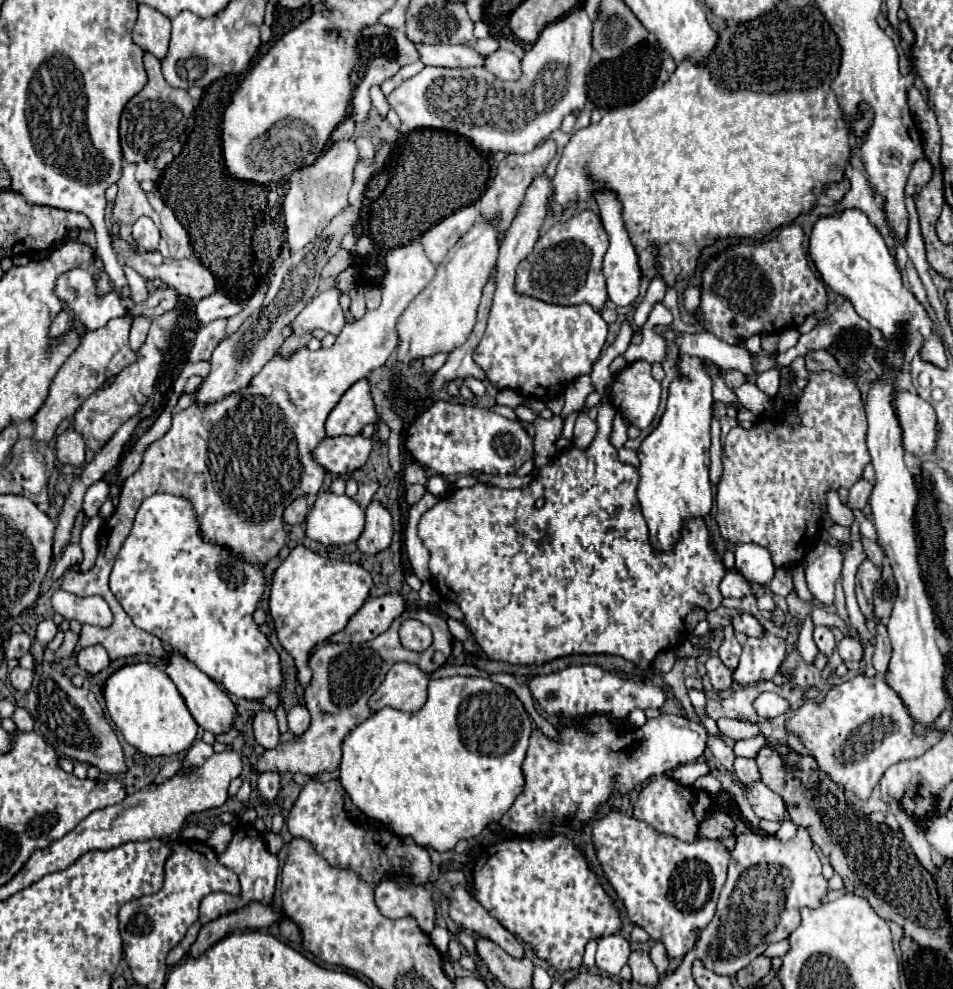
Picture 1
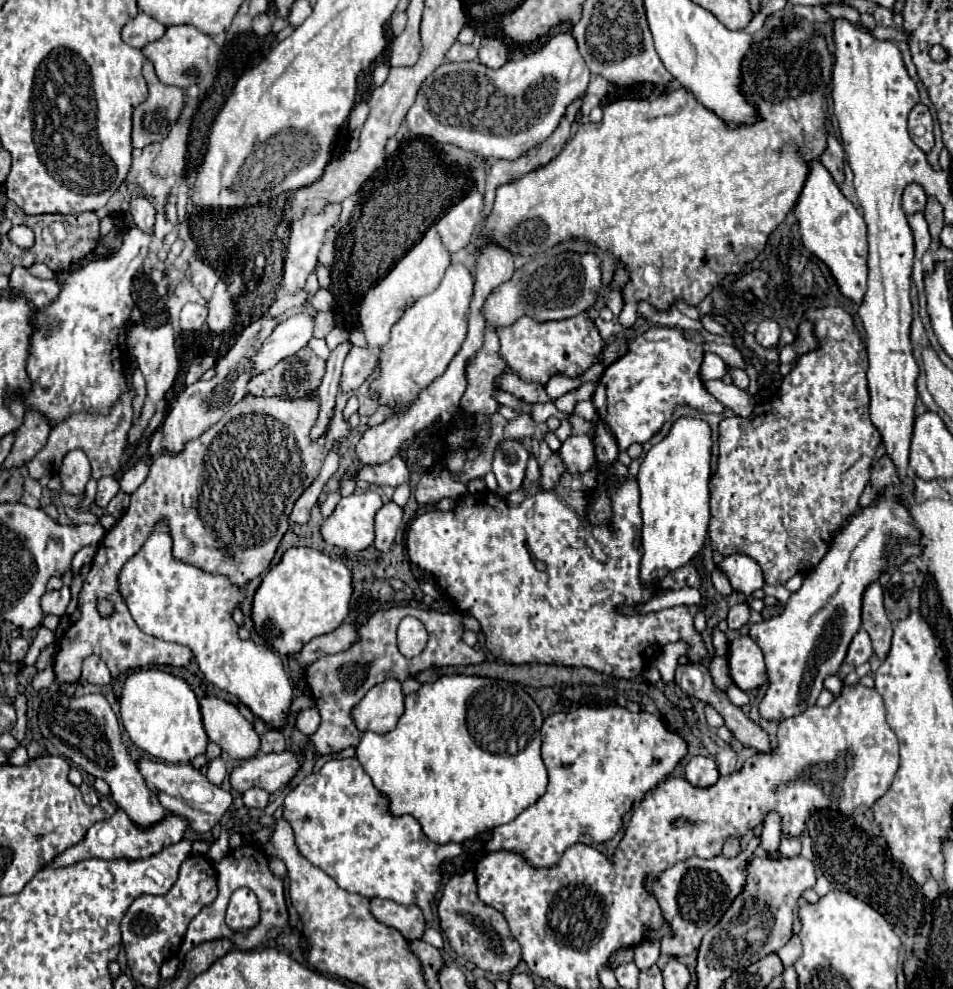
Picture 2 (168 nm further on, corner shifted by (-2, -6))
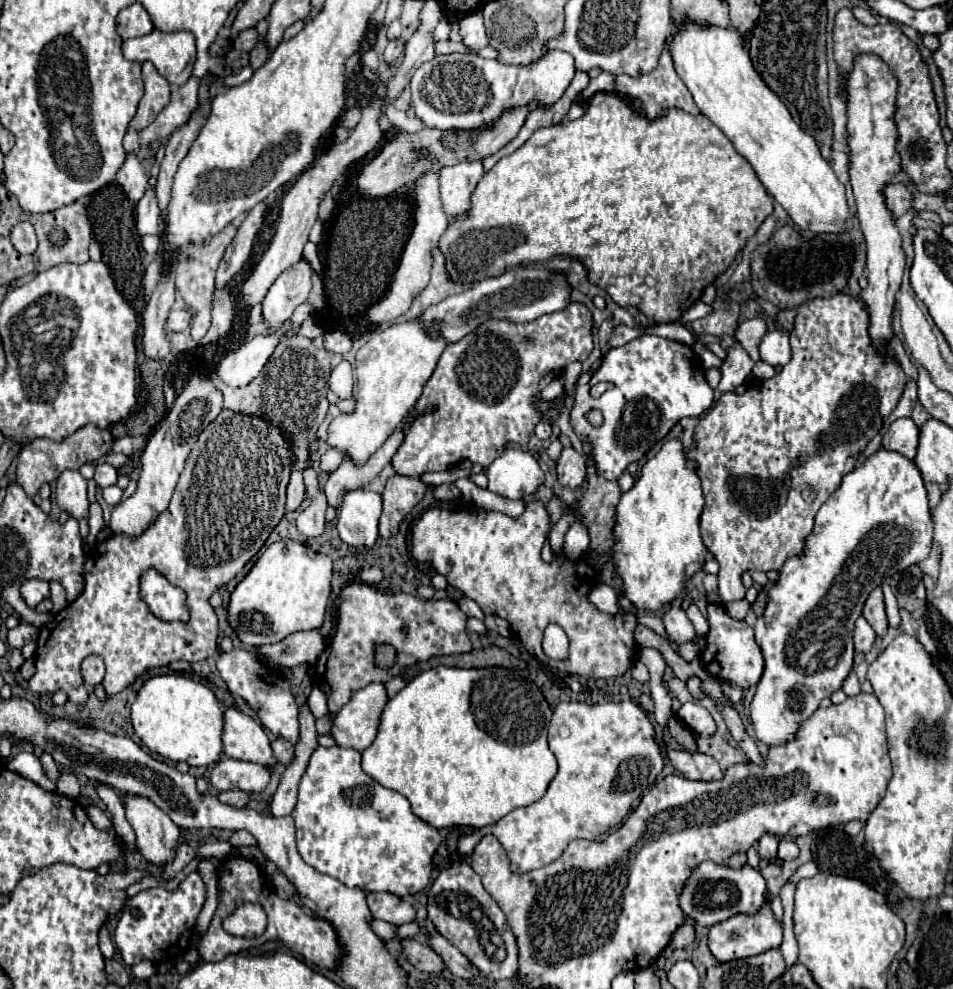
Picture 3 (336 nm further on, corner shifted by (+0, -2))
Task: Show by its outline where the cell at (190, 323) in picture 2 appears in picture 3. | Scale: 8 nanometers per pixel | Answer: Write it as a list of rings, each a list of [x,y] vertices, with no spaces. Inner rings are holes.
[[[172,310],[166,320],[166,332],[182,332],[190,326],[190,312],[188,310]]]

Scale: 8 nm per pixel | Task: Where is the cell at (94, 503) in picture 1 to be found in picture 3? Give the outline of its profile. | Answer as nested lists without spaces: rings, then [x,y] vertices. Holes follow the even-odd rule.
[[[98,464],[96,466],[96,472],[94,472],[94,480],[100,488],[106,488],[106,486],[112,486],[116,484],[116,478],[118,478],[118,472],[112,464]]]

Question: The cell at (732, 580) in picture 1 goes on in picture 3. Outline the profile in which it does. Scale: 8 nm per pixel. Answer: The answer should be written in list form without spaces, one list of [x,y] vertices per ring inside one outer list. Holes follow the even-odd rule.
[[[596,584],[594,590],[588,594],[588,602],[594,604],[604,614],[612,614],[614,616],[614,614],[620,612],[618,596],[608,584]]]

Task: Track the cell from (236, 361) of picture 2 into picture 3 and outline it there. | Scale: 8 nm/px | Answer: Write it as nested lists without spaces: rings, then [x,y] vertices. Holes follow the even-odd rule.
[[[194,376],[188,382],[188,386],[182,390],[182,394],[176,398],[174,406],[170,408],[168,416],[162,420],[158,430],[150,436],[140,456],[142,468],[140,468],[136,492],[130,498],[124,498],[122,502],[118,502],[112,510],[112,518],[108,526],[116,534],[138,538],[168,508],[172,492],[184,470],[184,462],[188,454],[192,452],[192,446],[198,440],[198,434],[218,416],[220,410],[222,410],[222,394],[220,390],[214,390],[214,382],[206,376]]]

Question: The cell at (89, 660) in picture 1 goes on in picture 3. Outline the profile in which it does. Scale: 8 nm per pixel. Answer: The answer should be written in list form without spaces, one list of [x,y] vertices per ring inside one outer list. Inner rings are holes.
[[[88,656],[84,662],[82,662],[82,676],[84,676],[84,682],[90,684],[90,686],[96,686],[102,682],[104,678],[104,662],[100,656]]]

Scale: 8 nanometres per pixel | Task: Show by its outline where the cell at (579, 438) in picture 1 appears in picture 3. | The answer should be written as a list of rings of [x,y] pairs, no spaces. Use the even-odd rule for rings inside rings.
[[[572,446],[562,450],[558,464],[558,482],[566,488],[580,488],[586,478],[586,464],[582,454],[578,454]]]

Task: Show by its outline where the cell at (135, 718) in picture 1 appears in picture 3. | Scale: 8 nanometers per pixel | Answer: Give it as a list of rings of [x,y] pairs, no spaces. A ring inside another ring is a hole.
[[[173,672],[146,680],[132,704],[132,724],[142,744],[166,760],[210,766],[222,754],[224,708],[208,686],[187,674]]]

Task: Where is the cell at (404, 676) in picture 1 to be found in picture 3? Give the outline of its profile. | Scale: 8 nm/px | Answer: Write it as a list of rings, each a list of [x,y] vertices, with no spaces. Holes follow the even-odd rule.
[[[370,684],[334,716],[330,736],[334,738],[336,746],[340,748],[352,748],[362,752],[370,746],[376,738],[378,730],[378,718],[388,702],[384,684]]]

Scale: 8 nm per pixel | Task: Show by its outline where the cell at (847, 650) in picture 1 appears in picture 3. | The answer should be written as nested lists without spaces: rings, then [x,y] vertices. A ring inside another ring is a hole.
[[[860,616],[856,620],[856,628],[854,628],[854,646],[856,646],[856,652],[868,652],[872,648],[872,644],[874,644],[874,638],[876,638],[876,632],[864,620],[864,616]]]

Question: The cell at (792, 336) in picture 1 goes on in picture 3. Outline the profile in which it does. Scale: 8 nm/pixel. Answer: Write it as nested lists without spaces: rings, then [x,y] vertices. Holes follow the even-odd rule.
[[[838,292],[832,298],[816,298],[816,300],[810,300],[810,302],[802,304],[796,312],[796,318],[794,318],[794,330],[790,332],[792,360],[776,376],[772,376],[768,380],[762,380],[758,386],[748,388],[744,394],[736,394],[736,392],[722,394],[720,400],[700,418],[698,426],[694,428],[694,448],[690,448],[686,452],[686,456],[696,462],[696,466],[698,466],[696,472],[702,480],[702,490],[704,490],[706,504],[704,504],[704,510],[700,514],[700,534],[702,534],[702,540],[704,540],[706,548],[714,554],[714,558],[720,564],[720,572],[718,572],[718,596],[720,596],[720,600],[732,602],[732,600],[744,598],[746,588],[742,586],[741,578],[746,570],[762,570],[762,572],[780,570],[782,562],[786,562],[786,558],[790,554],[800,554],[802,552],[804,538],[812,532],[814,516],[816,516],[818,508],[840,486],[844,474],[848,474],[856,466],[858,454],[880,432],[880,428],[884,424],[884,418],[896,408],[896,404],[898,404],[898,400],[904,392],[904,386],[906,386],[906,374],[904,374],[900,362],[894,358],[894,354],[890,352],[888,346],[886,346],[886,354],[878,352],[872,346],[868,328],[870,328],[870,314],[868,314],[866,306],[860,300],[852,298],[850,294]],[[742,480],[746,480],[746,488],[742,490],[742,494],[738,494],[738,482],[742,482]]]

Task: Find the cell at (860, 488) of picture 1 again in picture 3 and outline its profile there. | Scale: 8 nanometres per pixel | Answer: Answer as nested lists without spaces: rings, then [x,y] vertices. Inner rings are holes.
[[[898,418],[890,424],[888,432],[882,438],[882,446],[888,450],[898,450],[900,454],[906,454],[910,460],[914,460],[918,450],[918,438],[920,428],[914,424],[912,418]]]

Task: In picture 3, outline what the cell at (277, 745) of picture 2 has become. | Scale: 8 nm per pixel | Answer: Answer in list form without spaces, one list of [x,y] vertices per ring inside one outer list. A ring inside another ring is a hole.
[[[276,738],[272,742],[272,750],[274,750],[274,756],[278,758],[280,764],[284,764],[284,766],[292,764],[292,760],[294,760],[294,746],[290,742],[286,742],[284,738]]]

